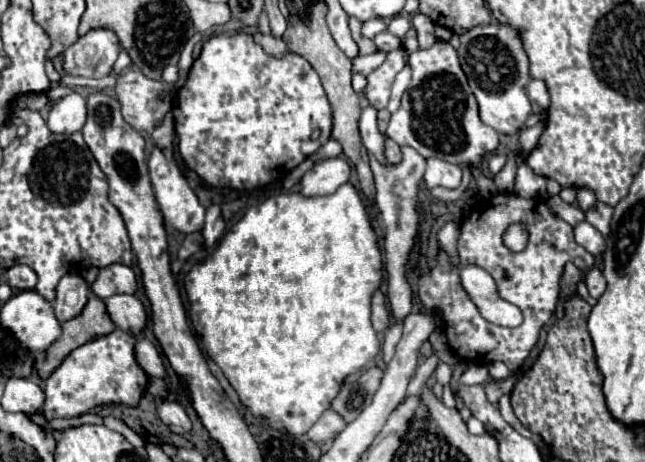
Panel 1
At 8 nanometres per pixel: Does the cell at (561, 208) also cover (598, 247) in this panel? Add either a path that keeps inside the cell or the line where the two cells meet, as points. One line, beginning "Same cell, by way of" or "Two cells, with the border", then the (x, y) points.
Two cells, with the border (574, 228), (575, 226), (577, 226), (577, 224), (579, 224), (579, 222), (584, 222), (588, 219)

